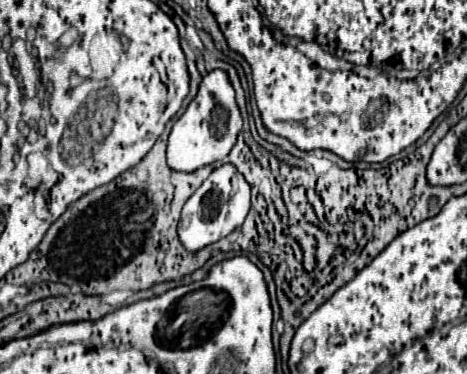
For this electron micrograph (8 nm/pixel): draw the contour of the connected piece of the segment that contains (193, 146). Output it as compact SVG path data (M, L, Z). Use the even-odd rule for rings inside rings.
M213 69L207 73L199 85L195 99L187 105L185 113L173 123L167 143L167 163L175 171L195 171L203 165L223 159L241 131L241 113L235 101L235 89L223 69Z

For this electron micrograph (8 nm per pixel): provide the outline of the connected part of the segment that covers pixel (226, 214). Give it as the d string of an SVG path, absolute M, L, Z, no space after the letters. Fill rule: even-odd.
M217 163L213 173L203 181L203 185L187 199L181 221L179 221L179 239L187 251L195 253L221 237L237 229L251 209L251 185L237 171L233 163Z

